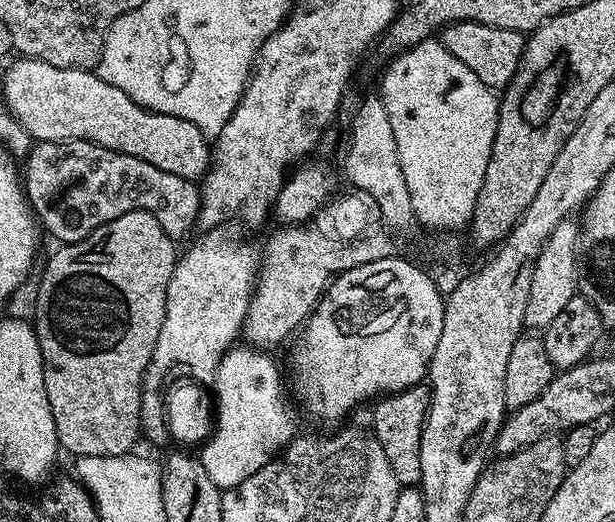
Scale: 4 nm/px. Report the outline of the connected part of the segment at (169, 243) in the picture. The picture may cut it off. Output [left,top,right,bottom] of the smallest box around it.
[34,211,176,457]

